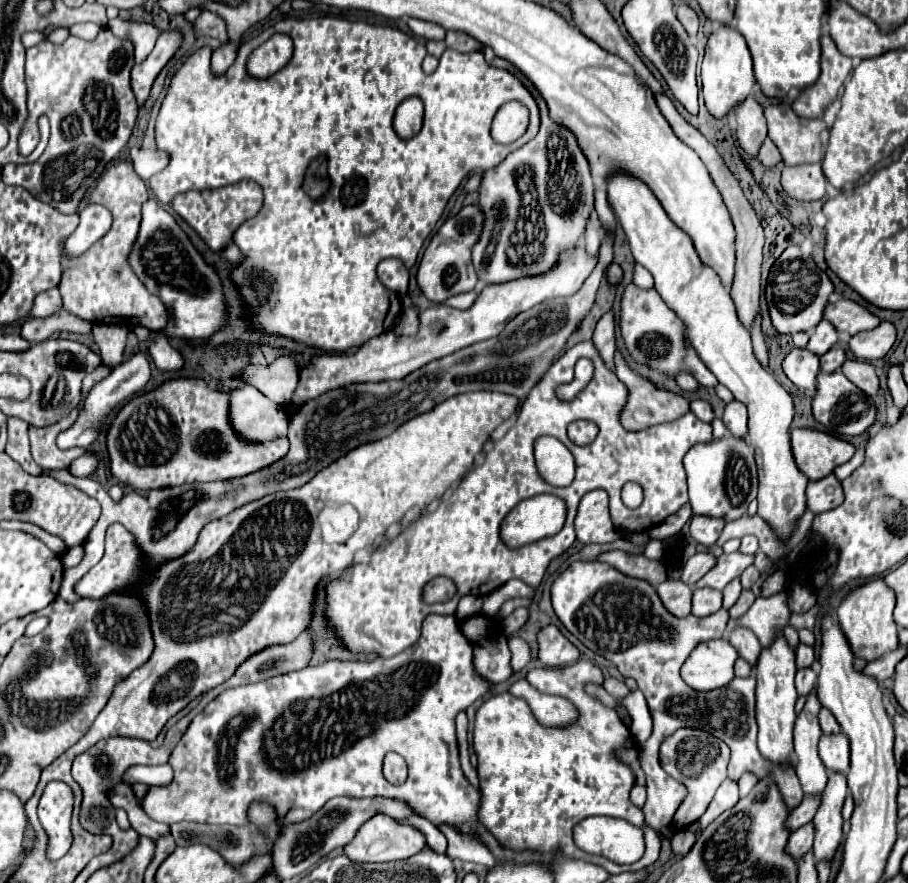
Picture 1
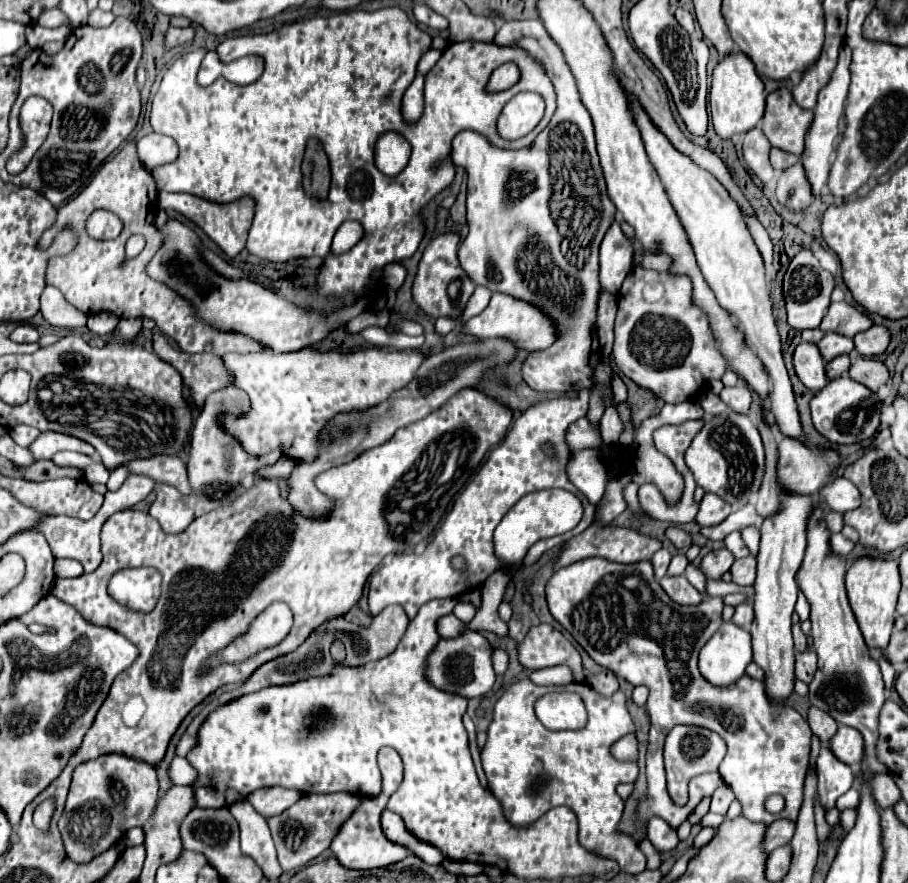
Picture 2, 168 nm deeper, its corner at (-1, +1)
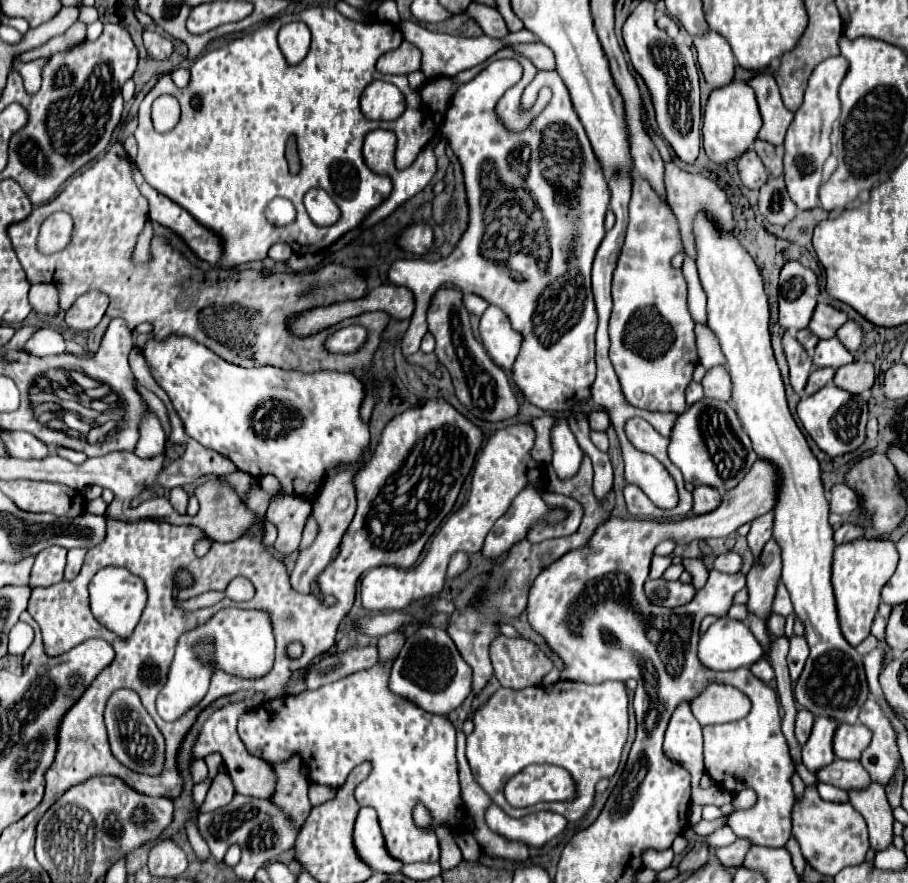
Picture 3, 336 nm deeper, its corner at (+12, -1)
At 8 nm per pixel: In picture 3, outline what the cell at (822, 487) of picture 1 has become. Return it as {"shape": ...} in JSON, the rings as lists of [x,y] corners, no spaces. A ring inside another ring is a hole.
{"shape":[[[845,483],[843,485],[835,485],[831,489],[831,497],[829,497],[829,503],[831,503],[831,511],[833,513],[839,513],[839,515],[851,515],[857,507],[859,507],[859,497],[853,489],[849,489]]]}

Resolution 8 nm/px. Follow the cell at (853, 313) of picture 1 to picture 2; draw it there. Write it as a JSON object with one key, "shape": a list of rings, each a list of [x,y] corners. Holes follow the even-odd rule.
{"shape":[[[840,301],[840,303],[830,303],[820,329],[842,333],[846,337],[854,337],[856,333],[870,329],[870,325],[872,325],[872,319],[868,315],[848,305],[846,301]]]}

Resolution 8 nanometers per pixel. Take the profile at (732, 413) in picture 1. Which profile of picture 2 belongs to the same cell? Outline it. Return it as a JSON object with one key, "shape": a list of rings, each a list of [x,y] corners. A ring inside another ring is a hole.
{"shape":[[[744,385],[724,387],[724,389],[720,391],[720,399],[722,399],[734,413],[742,413],[742,415],[748,415],[748,413],[750,413],[752,393],[750,393],[750,389],[746,389]]]}

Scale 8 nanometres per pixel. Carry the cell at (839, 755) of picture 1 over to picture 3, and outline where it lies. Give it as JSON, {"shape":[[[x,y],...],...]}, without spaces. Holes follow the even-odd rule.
{"shape":[[[861,723],[839,725],[839,729],[835,731],[833,749],[839,759],[859,759],[869,743],[871,743],[871,731]]]}

